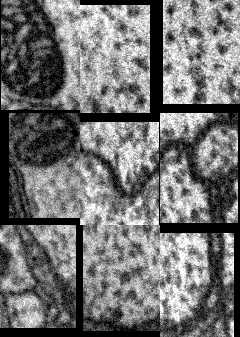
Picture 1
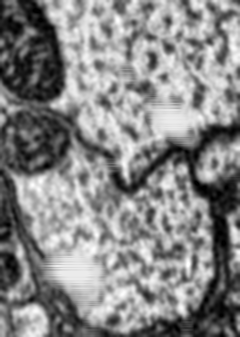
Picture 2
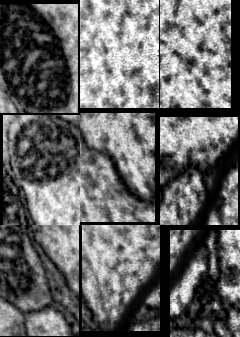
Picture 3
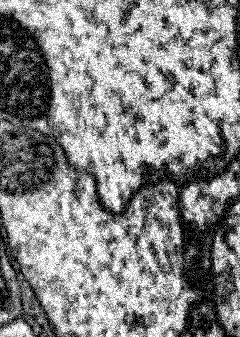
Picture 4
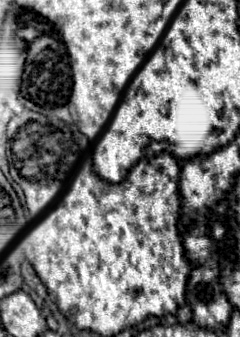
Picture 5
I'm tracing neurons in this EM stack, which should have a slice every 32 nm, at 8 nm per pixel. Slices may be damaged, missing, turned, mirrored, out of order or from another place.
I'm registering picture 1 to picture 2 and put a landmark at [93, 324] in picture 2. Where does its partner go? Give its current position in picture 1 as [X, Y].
[95, 318]

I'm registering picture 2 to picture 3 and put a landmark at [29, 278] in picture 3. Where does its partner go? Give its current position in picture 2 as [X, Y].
[16, 272]

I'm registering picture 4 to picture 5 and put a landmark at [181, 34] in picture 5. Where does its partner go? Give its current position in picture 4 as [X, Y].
[182, 64]

